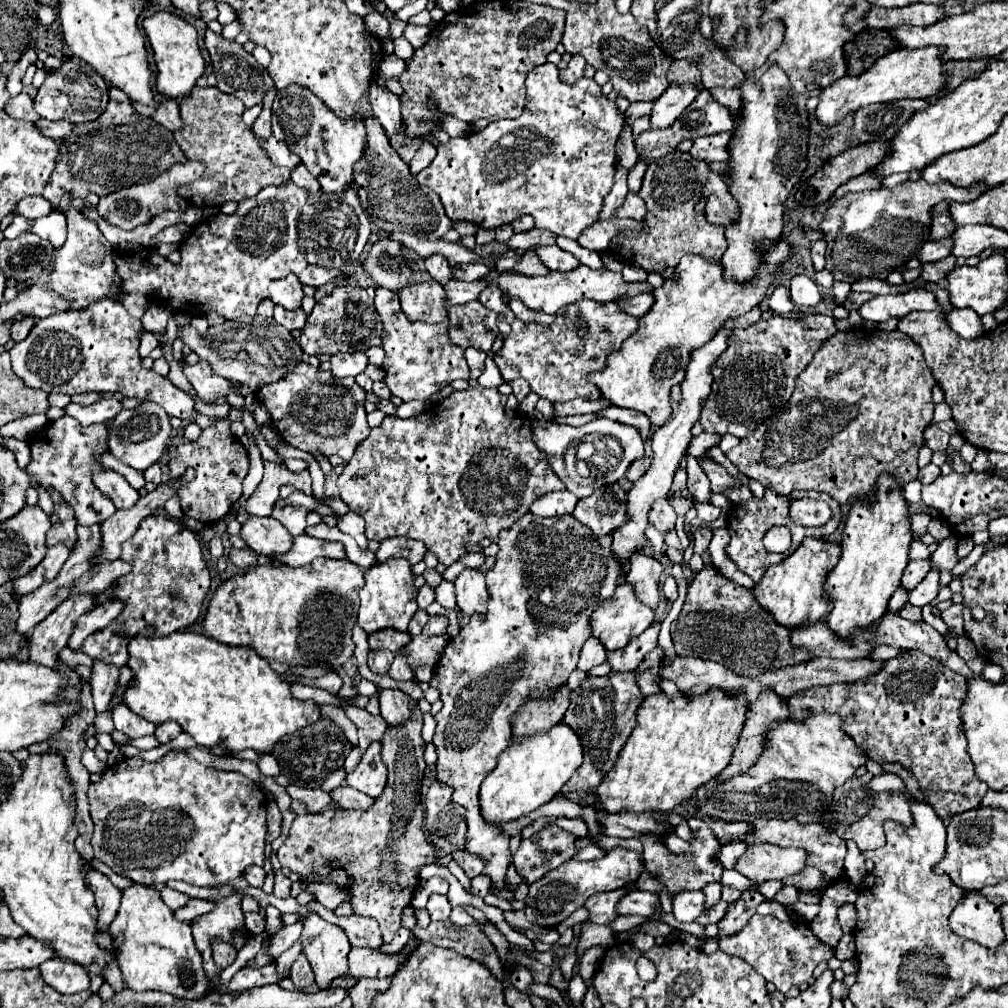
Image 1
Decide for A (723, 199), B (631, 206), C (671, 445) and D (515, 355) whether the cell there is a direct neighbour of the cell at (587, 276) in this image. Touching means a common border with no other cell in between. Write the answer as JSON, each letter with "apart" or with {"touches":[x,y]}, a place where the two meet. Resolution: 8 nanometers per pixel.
{"A":"apart","B":"apart","C":"apart","D":{"touches":[571,304]}}

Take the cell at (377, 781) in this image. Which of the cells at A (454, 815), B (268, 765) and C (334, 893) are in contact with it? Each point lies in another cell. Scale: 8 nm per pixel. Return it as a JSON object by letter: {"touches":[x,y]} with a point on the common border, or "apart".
{"A":"apart","B":"apart","C":"apart"}

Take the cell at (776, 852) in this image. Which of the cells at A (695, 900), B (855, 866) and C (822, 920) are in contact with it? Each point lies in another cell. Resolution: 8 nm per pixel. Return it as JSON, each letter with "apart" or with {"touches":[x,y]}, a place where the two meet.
{"A":"apart","B":"apart","C":"apart"}

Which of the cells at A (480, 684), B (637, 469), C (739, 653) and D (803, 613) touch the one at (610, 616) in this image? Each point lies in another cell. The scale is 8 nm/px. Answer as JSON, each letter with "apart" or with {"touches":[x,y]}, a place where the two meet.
{"A":{"touches":[598,605]},"B":"apart","C":"apart","D":"apart"}

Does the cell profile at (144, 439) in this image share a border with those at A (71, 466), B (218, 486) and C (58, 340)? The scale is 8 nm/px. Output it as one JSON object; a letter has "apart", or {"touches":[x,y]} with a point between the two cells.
{"A":{"touches":[107,440]},"B":{"touches":[169,442]},"C":{"touches":[159,405]}}

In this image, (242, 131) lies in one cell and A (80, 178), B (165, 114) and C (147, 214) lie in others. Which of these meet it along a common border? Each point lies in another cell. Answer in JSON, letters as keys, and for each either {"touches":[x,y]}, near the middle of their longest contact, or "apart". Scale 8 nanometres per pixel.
{"A":{"touches":[175,140]},"B":{"touches":[180,118]},"C":{"touches":[204,173]}}

